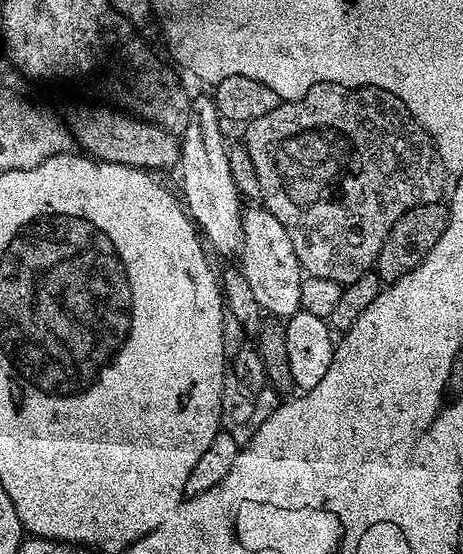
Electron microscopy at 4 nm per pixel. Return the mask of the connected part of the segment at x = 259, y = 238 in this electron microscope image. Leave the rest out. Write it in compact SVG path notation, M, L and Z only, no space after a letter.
M249 206L244 209L241 225L243 238L239 261L254 302L273 318L288 318L302 311L300 288L303 273L295 258L295 246L291 246L291 238L287 238L287 230L283 230L283 222L264 206Z

